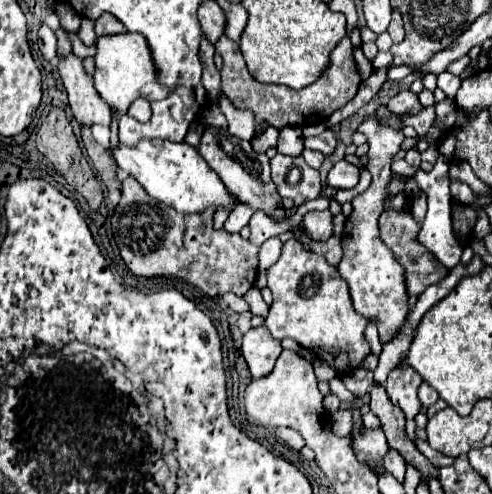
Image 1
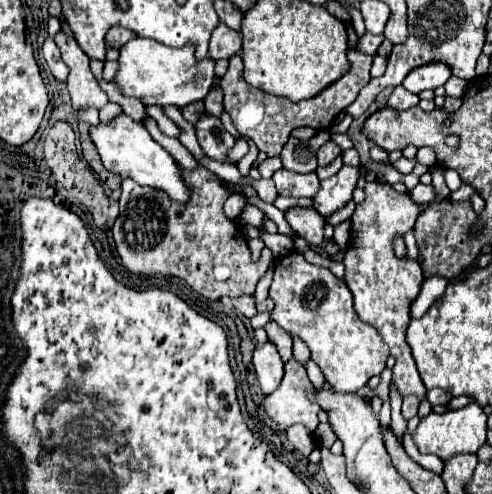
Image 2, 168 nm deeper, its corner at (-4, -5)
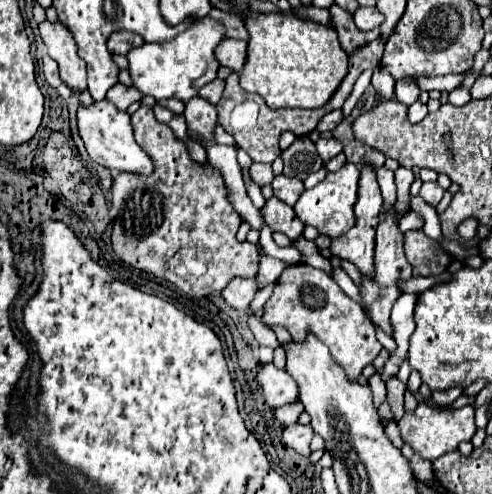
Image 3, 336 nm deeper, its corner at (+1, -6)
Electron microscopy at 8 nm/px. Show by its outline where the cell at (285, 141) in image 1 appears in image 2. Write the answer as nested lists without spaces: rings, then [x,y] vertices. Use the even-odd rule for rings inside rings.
[[[322,131],[318,133],[312,141],[300,141],[296,137],[290,137],[288,143],[284,145],[282,153],[280,153],[280,159],[282,159],[282,165],[290,171],[296,171],[296,173],[310,173],[310,171],[316,171],[316,151],[322,143],[326,143],[330,139],[328,131]]]

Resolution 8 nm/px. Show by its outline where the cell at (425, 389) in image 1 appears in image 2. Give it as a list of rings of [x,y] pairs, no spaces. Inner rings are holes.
[[[430,389],[430,391],[428,391],[428,401],[430,401],[432,407],[434,407],[434,405],[446,405],[450,399],[452,399],[450,393],[446,393],[446,391],[442,391],[442,389]]]

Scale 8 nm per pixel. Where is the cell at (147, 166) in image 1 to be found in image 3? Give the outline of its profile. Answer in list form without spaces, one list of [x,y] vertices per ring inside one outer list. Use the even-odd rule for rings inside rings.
[[[107,98],[101,102],[93,102],[89,106],[83,106],[77,110],[77,124],[79,124],[79,136],[87,148],[87,154],[97,164],[113,170],[113,172],[135,172],[149,176],[153,172],[151,158],[141,150],[141,146],[133,138],[131,128],[131,116],[123,110],[119,110],[115,104],[111,104]]]

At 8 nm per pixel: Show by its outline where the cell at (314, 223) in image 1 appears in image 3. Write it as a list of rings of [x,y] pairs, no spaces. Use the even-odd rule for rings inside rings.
[[[271,196],[263,210],[261,210],[263,220],[267,222],[267,226],[273,232],[283,232],[285,236],[289,236],[291,240],[297,240],[305,228],[305,224],[297,218],[297,214],[293,212],[291,206],[287,206],[285,202],[281,202],[279,198]]]

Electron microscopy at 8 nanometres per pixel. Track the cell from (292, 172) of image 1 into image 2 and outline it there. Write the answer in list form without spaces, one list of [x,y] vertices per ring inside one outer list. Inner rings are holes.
[[[278,169],[272,175],[278,195],[282,197],[314,197],[320,189],[320,179],[316,173],[294,173],[288,169]]]

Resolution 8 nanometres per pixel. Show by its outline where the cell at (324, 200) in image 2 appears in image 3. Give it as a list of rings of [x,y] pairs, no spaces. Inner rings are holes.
[[[345,164],[341,170],[331,172],[325,176],[323,182],[319,182],[315,188],[305,190],[293,210],[297,212],[297,218],[301,218],[303,224],[315,226],[321,234],[329,238],[339,238],[347,230],[355,226],[355,202],[357,202],[357,182],[359,182],[359,168],[355,164]]]

